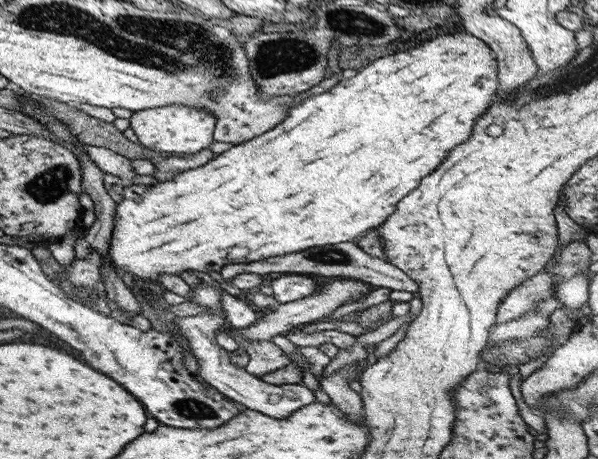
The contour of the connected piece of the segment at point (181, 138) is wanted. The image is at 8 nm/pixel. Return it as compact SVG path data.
M186 105L150 107L150 109L135 111L128 118L129 128L142 146L176 155L198 153L198 151L206 149L213 141L215 120L212 113L208 113L206 109L196 109L196 107L186 107Z

